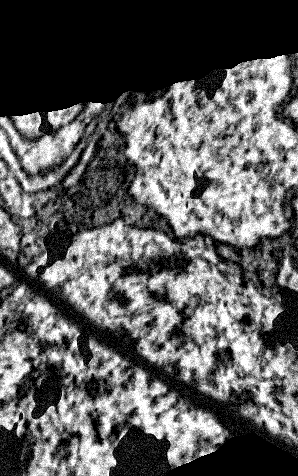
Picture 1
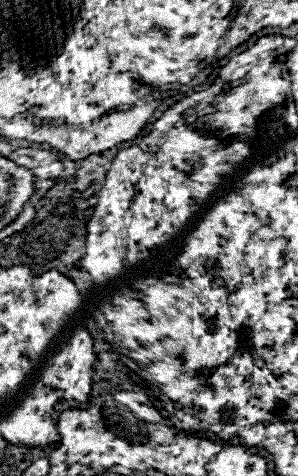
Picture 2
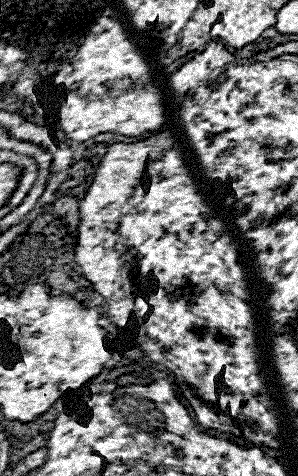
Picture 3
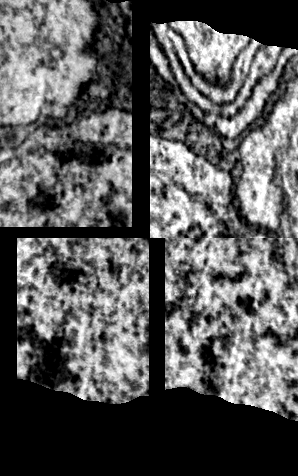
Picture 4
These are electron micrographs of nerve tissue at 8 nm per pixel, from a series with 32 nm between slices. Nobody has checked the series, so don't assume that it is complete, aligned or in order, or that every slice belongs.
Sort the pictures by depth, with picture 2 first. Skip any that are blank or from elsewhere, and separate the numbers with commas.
2, 1, 4, 3

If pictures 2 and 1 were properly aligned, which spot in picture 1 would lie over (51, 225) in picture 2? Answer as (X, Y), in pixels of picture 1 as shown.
(81, 197)

